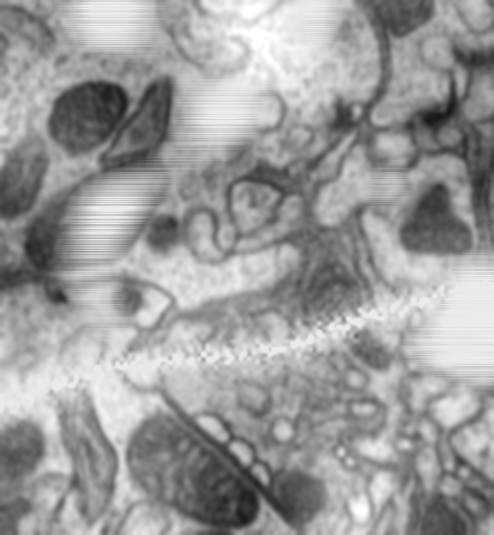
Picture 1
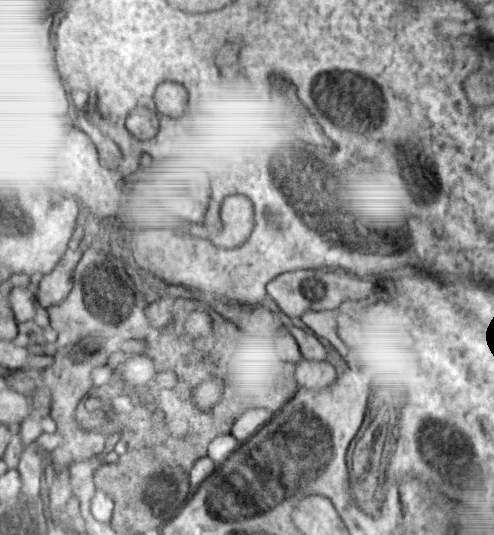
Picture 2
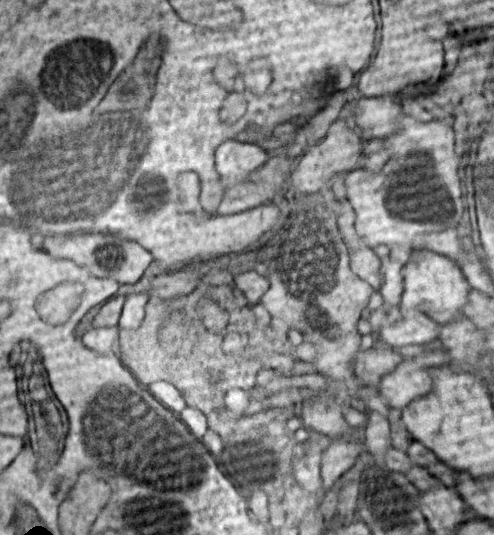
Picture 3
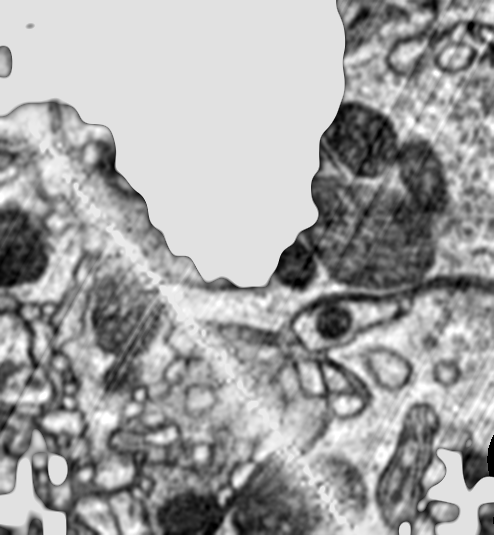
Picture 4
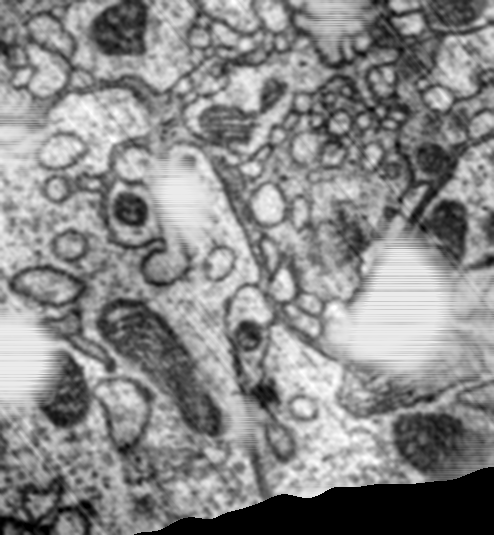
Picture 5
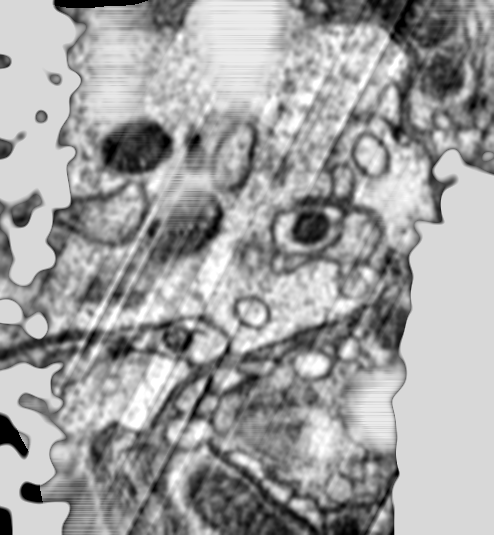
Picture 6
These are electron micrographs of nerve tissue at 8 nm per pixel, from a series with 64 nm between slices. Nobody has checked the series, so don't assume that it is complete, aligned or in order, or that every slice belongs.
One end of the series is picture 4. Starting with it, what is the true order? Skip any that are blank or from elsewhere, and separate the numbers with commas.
4, 3, 1, 2, 5, 6

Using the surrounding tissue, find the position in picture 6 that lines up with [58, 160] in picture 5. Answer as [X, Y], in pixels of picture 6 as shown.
[362, 156]

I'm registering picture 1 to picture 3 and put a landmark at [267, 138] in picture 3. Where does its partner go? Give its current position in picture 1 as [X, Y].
[280, 175]

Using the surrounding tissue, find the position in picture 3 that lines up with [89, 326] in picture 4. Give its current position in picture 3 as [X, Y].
[342, 267]

